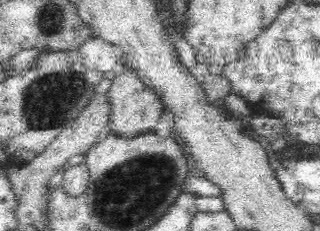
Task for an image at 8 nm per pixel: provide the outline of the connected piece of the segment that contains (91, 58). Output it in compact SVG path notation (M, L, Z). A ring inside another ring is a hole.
M93 35L79 47L79 52L84 58L84 66L90 71L100 72L118 71L121 56L114 45L106 43L101 37Z

